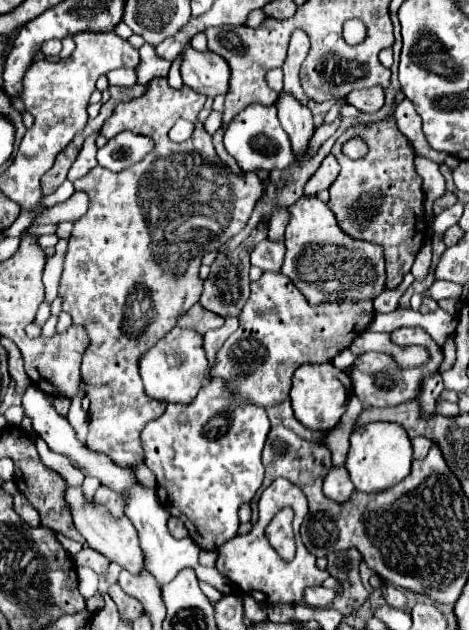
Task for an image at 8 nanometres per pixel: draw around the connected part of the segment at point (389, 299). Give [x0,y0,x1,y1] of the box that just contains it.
[373,272,415,313]

